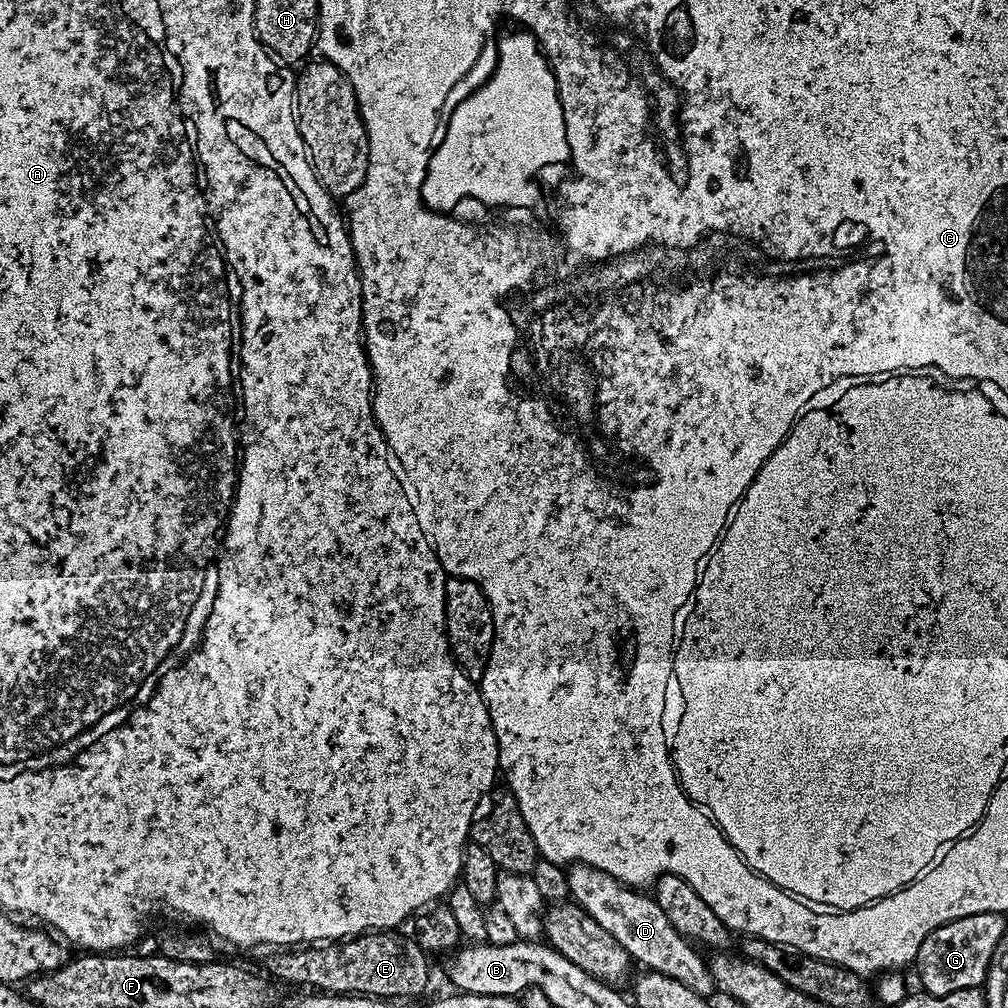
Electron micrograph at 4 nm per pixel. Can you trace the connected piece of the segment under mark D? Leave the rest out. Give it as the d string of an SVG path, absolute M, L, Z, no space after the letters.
M588 864L571 865L567 875L570 898L604 930L609 931L635 963L644 964L642 966L649 971L666 974L682 982L682 986L690 986L690 990L699 996L711 997L714 992L713 978L705 957L700 957L695 952L697 949L682 934L678 934L651 895L629 888L610 873Z

